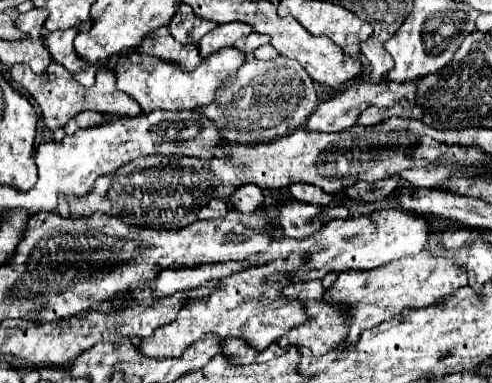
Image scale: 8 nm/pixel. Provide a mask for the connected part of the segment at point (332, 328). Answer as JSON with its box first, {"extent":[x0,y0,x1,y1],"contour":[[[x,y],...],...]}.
{"extent":[277,281,343,357],"contour":[[[309,281],[309,283],[290,284],[289,287],[283,289],[283,297],[289,297],[289,299],[299,299],[307,311],[307,319],[305,323],[293,327],[289,333],[285,333],[277,345],[279,347],[305,347],[309,349],[315,357],[321,357],[325,355],[327,351],[333,351],[337,347],[337,343],[343,339],[343,317],[339,317],[339,313],[335,313],[335,309],[331,309],[331,305],[323,305],[323,301],[319,301],[321,293],[325,293],[321,281]]]}

